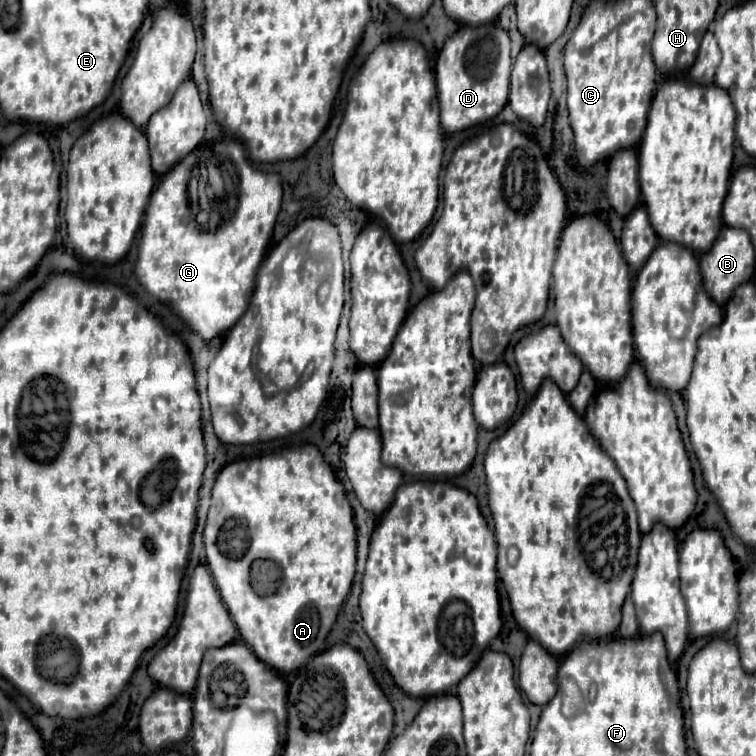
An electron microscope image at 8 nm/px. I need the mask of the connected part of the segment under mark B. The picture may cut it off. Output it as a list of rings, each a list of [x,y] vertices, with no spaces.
[[[722,225],[714,245],[708,251],[700,253],[700,271],[704,277],[704,287],[708,289],[710,297],[718,305],[724,305],[734,293],[736,285],[754,277],[754,247],[752,247],[750,235],[744,229]]]

